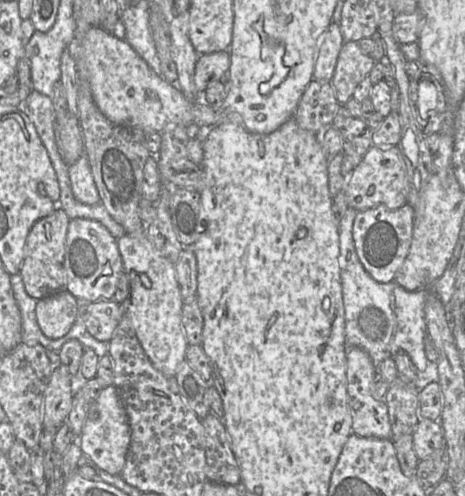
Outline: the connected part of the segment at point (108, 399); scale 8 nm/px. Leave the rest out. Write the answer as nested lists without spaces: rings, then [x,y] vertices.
[[[114,385],[104,388],[99,396],[89,404],[89,410],[79,438],[75,436],[73,443],[78,443],[83,454],[88,456],[99,468],[109,474],[120,475],[122,472],[126,454],[130,444],[131,429],[125,407],[120,398],[119,392]]]

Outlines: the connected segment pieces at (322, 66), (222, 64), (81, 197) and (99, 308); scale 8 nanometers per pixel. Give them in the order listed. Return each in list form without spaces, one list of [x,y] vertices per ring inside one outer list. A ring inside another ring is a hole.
[[[331,22],[316,42],[314,51],[314,80],[331,82],[338,56],[344,43],[339,23]]]
[[[229,50],[200,55],[194,74],[194,84],[197,91],[203,94],[206,89],[218,81],[223,81],[230,69]]]
[[[82,155],[69,166],[68,173],[72,192],[77,201],[87,205],[97,204],[101,201],[86,155]]]
[[[78,299],[78,310],[87,331],[97,340],[109,342],[124,315],[123,306],[116,301],[87,301]]]

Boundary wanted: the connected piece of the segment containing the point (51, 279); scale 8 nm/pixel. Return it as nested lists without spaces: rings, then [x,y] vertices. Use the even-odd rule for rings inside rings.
[[[60,208],[38,220],[31,228],[25,243],[24,259],[20,269],[27,294],[42,299],[61,290],[66,290],[68,272],[65,262],[65,243],[70,218]]]

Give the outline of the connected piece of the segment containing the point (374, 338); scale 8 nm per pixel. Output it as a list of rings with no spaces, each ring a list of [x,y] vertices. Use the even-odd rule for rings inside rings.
[[[348,208],[339,224],[338,257],[342,296],[345,308],[346,348],[359,347],[370,356],[374,366],[398,352],[405,352],[419,372],[427,368],[428,359],[424,351],[427,334],[424,305],[427,290],[407,291],[395,281],[379,283],[365,270],[357,255],[353,240],[353,224],[358,211]]]

